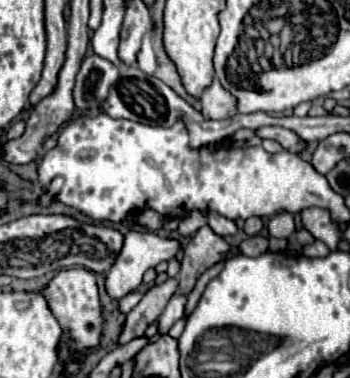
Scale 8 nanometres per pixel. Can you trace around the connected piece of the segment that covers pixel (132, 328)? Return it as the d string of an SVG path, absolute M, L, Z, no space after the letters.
M168 278L164 284L160 286L152 286L142 300L128 312L126 322L124 322L124 330L120 334L120 340L134 340L140 334L146 332L146 328L158 320L158 316L164 312L170 296L178 290L178 280L176 278Z

